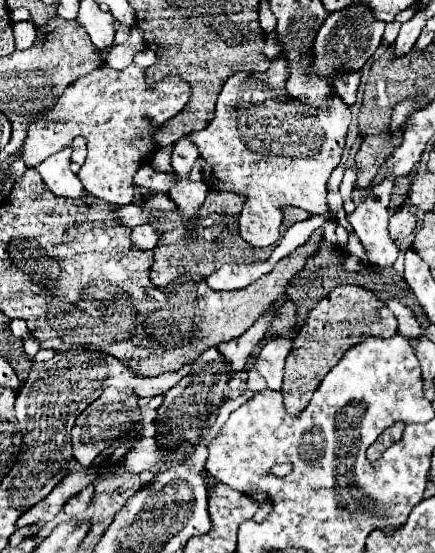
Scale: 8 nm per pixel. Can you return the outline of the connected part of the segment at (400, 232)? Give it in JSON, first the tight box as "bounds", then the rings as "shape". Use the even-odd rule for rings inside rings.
{"bounds":[390,209,418,239],"shape":[[[398,209],[392,217],[390,217],[390,235],[392,239],[404,239],[408,237],[414,229],[418,227],[418,217],[414,213],[410,213],[408,209]]]}

